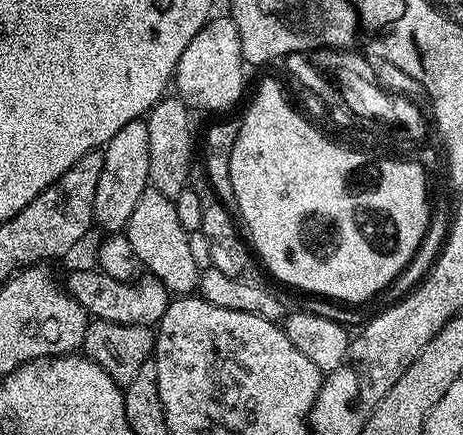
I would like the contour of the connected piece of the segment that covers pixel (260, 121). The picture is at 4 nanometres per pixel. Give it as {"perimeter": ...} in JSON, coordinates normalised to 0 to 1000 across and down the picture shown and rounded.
{"perimeter":[[[568,186],[542,244],[527,255],[516,278],[516,308],[512,329],[503,329],[503,356],[495,366],[495,411],[503,421],[503,448],[512,474],[512,490],[525,497],[533,515],[531,543],[538,547],[538,563],[555,584],[566,616],[598,644],[631,655],[637,664],[657,664],[663,674],[691,674],[698,683],[726,683],[732,692],[793,692],[808,674],[819,674],[888,598],[931,517],[931,453],[922,446],[922,398],[907,372],[892,379],[847,382],[847,379],[793,379],[784,361],[765,361],[752,336],[706,333],[698,315],[646,260],[637,260],[633,244],[620,234],[611,205],[594,186]]]}

